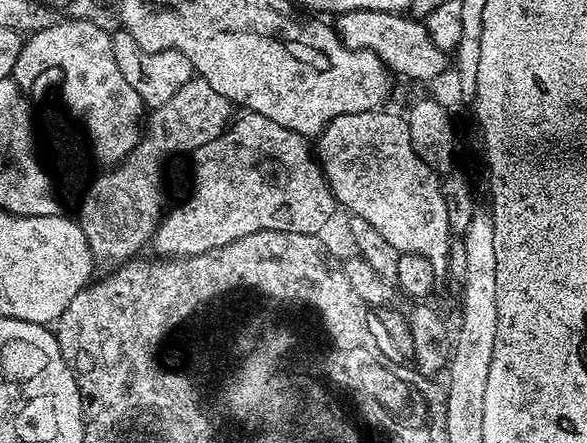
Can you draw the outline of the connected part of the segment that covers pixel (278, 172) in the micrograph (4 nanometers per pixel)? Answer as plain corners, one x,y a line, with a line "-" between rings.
244,110
243,116
236,118
234,122
228,126
226,131
222,131
220,135
213,141
209,141
205,145
195,148
193,158
195,158
195,172
191,175
191,192
184,197
183,203
179,203
175,208
168,210
163,218
159,221
159,227
152,237
149,247
155,250
154,254
159,257
169,259
187,259
190,255
200,255
201,253
209,253
213,249
217,249
221,245
229,245
233,241
237,241
241,237
249,237
249,233
257,233
258,231
288,231
289,233
305,233
306,235
319,235
322,227
334,217
337,212
337,204
335,195
331,192
331,186
327,184
327,176
324,175
322,166
317,162
316,156
307,148
308,140
292,129
287,129
276,122
271,121
267,117
263,117
261,113

